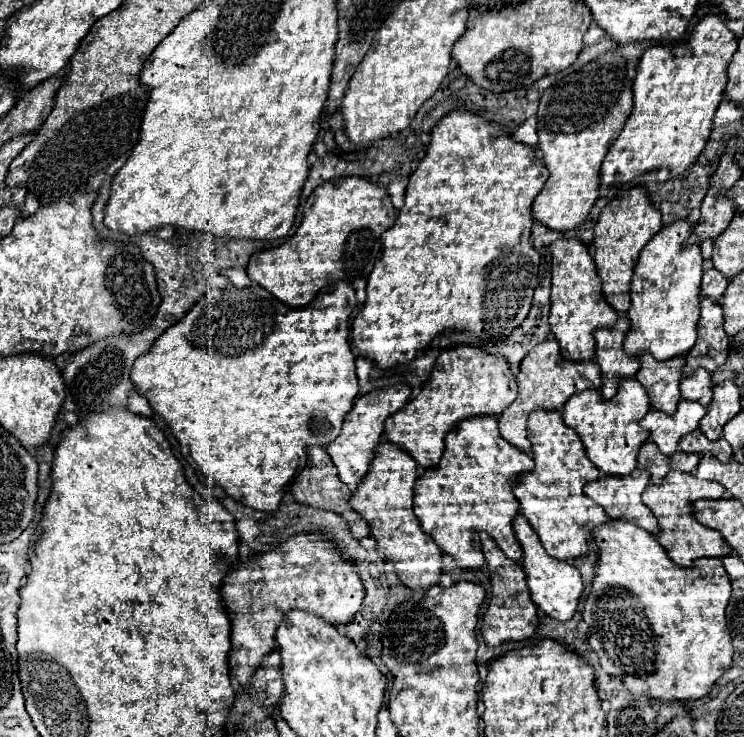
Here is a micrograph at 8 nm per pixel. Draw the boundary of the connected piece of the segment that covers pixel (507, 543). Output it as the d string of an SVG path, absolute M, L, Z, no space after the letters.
M494 416L462 420L446 436L444 444L446 450L438 466L426 470L424 478L416 480L414 512L422 530L464 570L484 566L480 532L488 532L508 558L520 562L524 552L512 530L512 520L516 518L520 504L510 484L522 474L532 472L534 460L500 436L498 420Z

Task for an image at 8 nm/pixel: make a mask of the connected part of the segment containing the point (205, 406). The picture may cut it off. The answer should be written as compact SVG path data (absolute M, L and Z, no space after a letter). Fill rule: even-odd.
M338 282L338 284L324 288L316 298L322 298L322 300L316 300L314 304L310 304L306 308L288 308L286 304L276 300L268 290L260 288L258 284L252 284L244 290L238 290L234 286L230 286L226 290L210 290L206 296L202 296L188 310L188 314L178 324L170 326L154 342L154 348L146 356L140 356L132 368L130 380L136 386L138 394L144 396L150 402L152 410L170 426L176 440L182 446L188 446L188 452L194 458L201 473L224 488L224 492L228 496L232 496L234 500L238 500L244 506L250 506L254 510L260 510L260 512L276 512L278 510L282 496L286 494L290 482L298 474L298 466L302 468L306 464L306 448L308 446L326 448L330 442L336 440L336 436L342 430L342 422L344 422L346 414L352 410L354 398L358 394L358 378L354 372L354 354L348 344L348 318L350 318L352 310L356 308L356 294L350 284Z

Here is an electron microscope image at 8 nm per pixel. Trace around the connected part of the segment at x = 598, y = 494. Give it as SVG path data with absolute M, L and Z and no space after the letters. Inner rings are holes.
M636 468L628 476L604 476L604 478L598 478L594 482L586 484L584 494L588 498L592 498L598 506L602 506L612 520L628 520L628 522L648 530L650 534L658 534L658 520L650 512L650 508L642 502L642 492L644 492L644 488L648 484L650 484L650 474L646 470L638 470Z

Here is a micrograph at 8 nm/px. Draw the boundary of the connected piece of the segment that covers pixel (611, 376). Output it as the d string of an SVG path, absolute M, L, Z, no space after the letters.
M620 318L612 328L598 328L594 332L596 338L596 364L602 372L602 398L610 400L618 384L626 378L634 378L638 372L638 358L626 356L622 352L622 342L626 338L626 332L630 330L630 324L626 324L626 318Z

